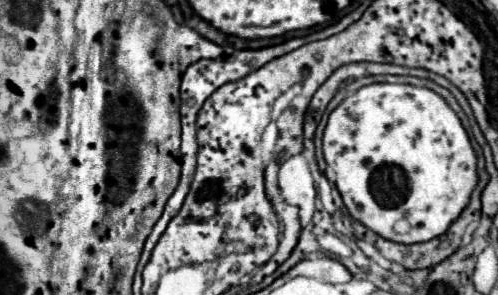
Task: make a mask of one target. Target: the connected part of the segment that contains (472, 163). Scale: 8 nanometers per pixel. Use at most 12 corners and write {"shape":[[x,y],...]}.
{"shape":[[411,84],[329,114],[323,154],[357,222],[447,232],[477,184],[457,114]]}

